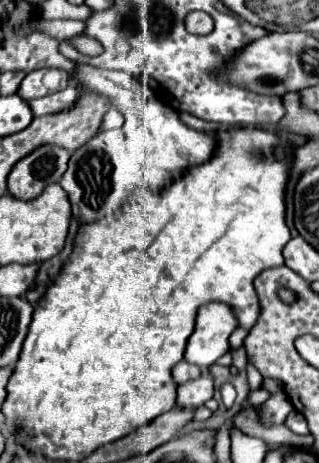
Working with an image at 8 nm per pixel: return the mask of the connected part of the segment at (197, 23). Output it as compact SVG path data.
M191 12L187 18L185 18L185 24L187 24L187 30L193 32L193 34L207 34L211 32L213 28L213 20L207 12Z

